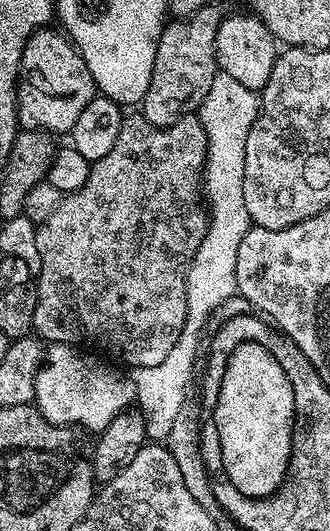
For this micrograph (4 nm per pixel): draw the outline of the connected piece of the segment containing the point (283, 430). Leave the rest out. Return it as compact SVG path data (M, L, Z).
M241 343L226 356L226 361L227 368L221 381L213 420L217 425L218 436L221 437L225 461L231 470L228 481L245 497L265 499L283 484L287 467L291 463L291 439L297 414L293 385L290 384L285 369L264 345Z

